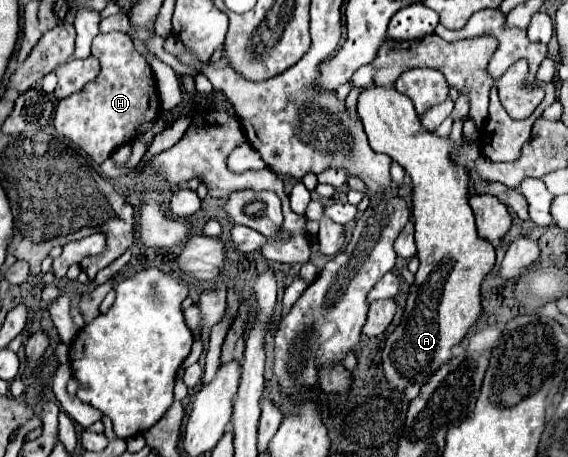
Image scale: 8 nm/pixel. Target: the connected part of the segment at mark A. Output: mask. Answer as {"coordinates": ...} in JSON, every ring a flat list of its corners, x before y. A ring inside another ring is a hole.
{"coordinates":[[366,86,364,92,358,96,358,116,362,120,364,132,374,152,388,154,396,160,412,178,414,186,414,206,412,218,416,224,416,256,420,258,420,268,416,272,414,284,410,286,402,322,394,328,394,332,386,338,382,350,382,368,386,382,392,390,404,392,412,382,426,384,432,372,436,372,442,364,452,360,452,348,458,346,466,332,480,320,482,314,482,300,480,300,480,286,482,280,494,268,494,246,486,240,478,240,474,214,468,206,468,172,462,166,452,164,450,154,454,150,454,142,450,138,438,138,434,132,422,128,420,118,414,110,414,104,408,96,400,94,396,88,380,88,380,86]]}

